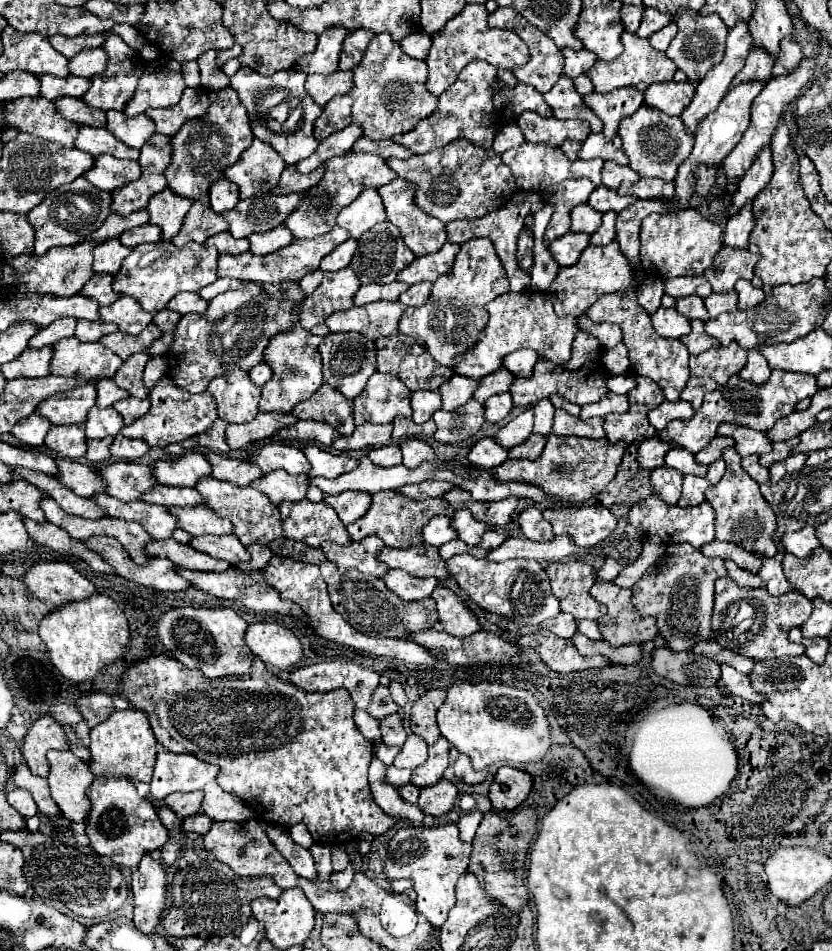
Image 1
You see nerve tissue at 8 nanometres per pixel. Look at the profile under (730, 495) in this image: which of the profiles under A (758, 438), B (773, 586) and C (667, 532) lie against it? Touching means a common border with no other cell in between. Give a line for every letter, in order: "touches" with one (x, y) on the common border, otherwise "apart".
A: touches (737, 452)
B: touches (770, 556)
C: touches (714, 516)

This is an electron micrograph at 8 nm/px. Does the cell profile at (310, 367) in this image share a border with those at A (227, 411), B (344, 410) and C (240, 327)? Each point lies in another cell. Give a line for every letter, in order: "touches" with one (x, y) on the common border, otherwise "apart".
A: touches (259, 399)
B: touches (306, 398)
C: touches (276, 334)

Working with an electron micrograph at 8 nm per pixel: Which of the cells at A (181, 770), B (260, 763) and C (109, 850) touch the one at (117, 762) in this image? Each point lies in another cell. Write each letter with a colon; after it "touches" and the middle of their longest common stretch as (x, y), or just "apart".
A: touches (153, 767)
B: touches (148, 721)
C: touches (113, 776)

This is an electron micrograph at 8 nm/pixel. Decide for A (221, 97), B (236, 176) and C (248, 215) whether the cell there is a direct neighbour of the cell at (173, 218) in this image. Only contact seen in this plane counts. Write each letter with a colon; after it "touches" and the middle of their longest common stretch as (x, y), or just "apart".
A: touches (179, 194)
B: apart
C: apart

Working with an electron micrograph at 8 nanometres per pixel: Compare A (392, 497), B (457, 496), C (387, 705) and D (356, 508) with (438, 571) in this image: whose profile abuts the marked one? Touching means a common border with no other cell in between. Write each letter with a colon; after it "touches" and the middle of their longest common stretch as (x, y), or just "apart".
A: touches (403, 548)
B: apart
C: apart
D: apart

